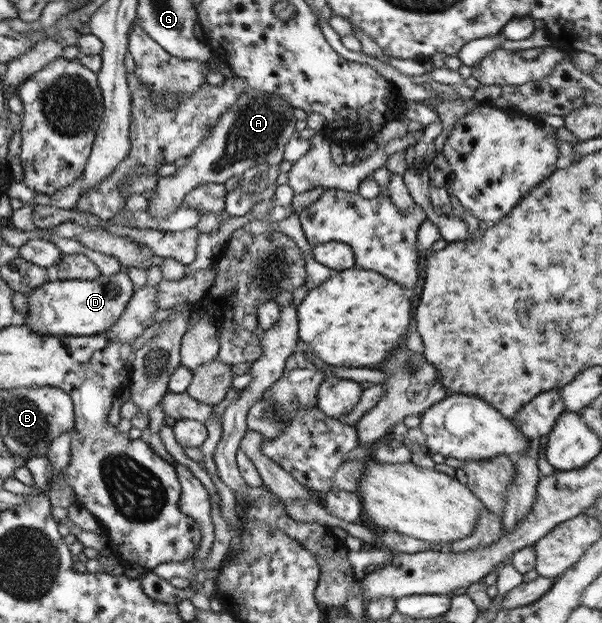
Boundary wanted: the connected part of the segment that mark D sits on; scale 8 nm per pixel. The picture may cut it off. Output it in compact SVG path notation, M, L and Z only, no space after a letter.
M121 265L120 270L111 276L100 275L92 281L74 279L48 280L27 296L28 316L26 316L26 320L19 320L18 316L18 322L22 322L28 329L32 329L34 333L45 334L46 337L94 336L106 332L117 322L130 296L133 294L132 282L130 282L130 278L124 274L124 270L128 267L132 267L132 265Z

